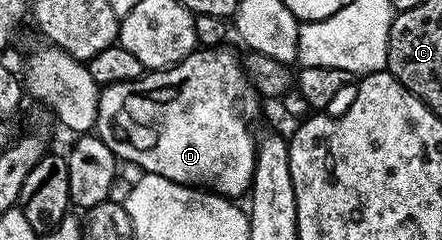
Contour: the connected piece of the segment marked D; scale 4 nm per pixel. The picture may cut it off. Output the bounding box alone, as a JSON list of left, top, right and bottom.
[96,45,260,200]

